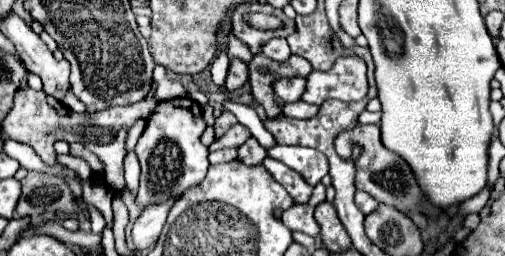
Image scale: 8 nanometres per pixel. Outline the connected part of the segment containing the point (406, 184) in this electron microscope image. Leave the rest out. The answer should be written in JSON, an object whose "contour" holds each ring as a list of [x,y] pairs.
{"contour":[[[358,124],[352,130],[340,132],[340,136],[336,136],[334,144],[336,144],[338,156],[344,158],[344,160],[352,160],[352,146],[354,144],[360,144],[364,148],[362,156],[358,160],[354,160],[356,188],[358,190],[364,190],[376,202],[394,206],[402,212],[422,212],[422,204],[428,202],[428,198],[422,194],[422,188],[416,186],[416,176],[414,176],[412,168],[408,168],[406,160],[396,156],[392,150],[384,148],[384,144],[380,140],[380,126],[362,126],[362,124]]]}

